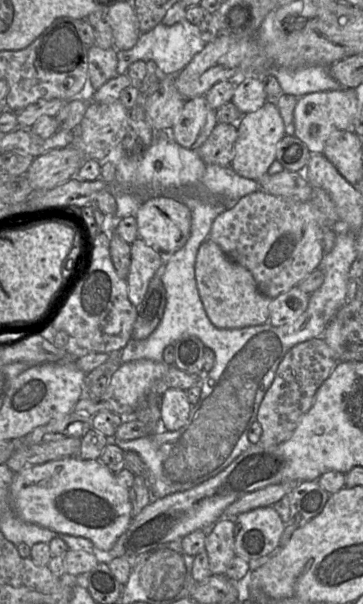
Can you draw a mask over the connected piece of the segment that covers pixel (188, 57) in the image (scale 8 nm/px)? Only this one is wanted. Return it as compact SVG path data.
M186 18L172 26L164 25L161 22L152 30L141 33L137 43L131 49L117 50L116 73L117 75L125 74L129 66L136 61L147 62L152 60L157 64L162 75L176 75L190 63L196 54L205 48L206 44L201 37L199 27L191 24Z

